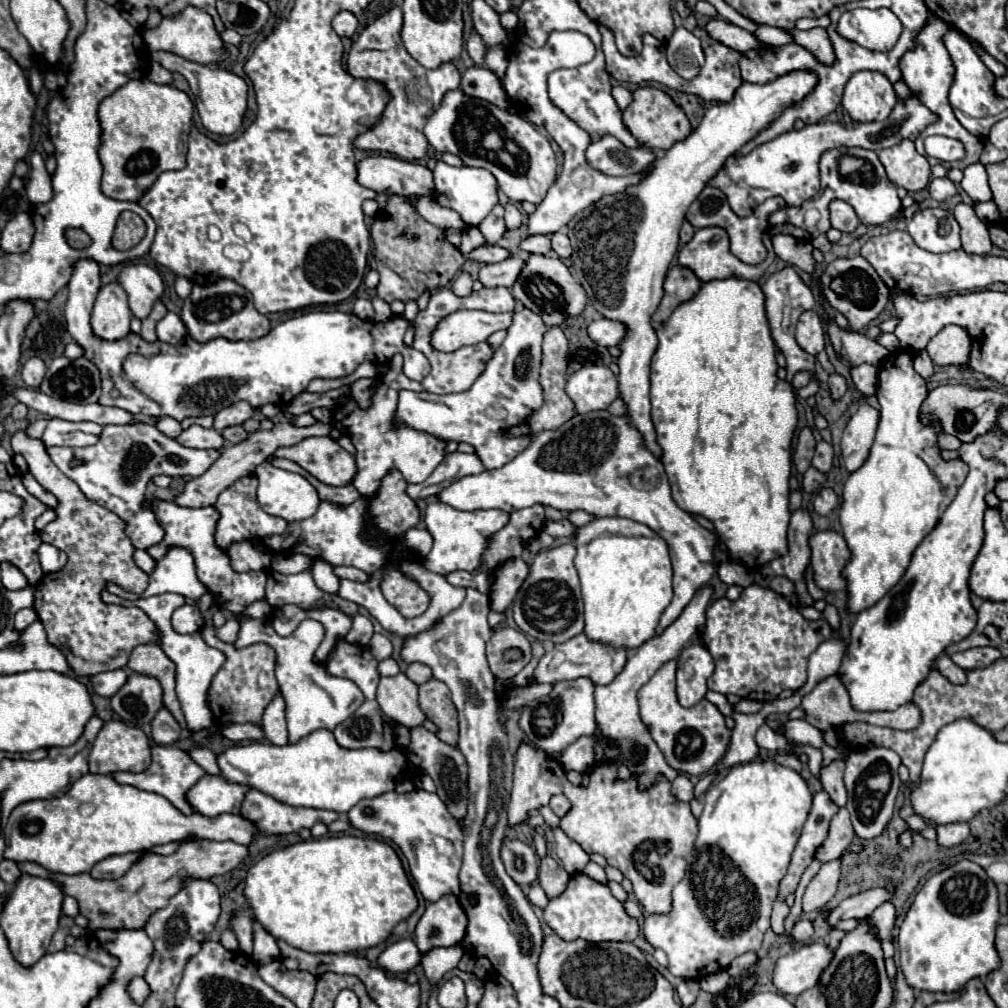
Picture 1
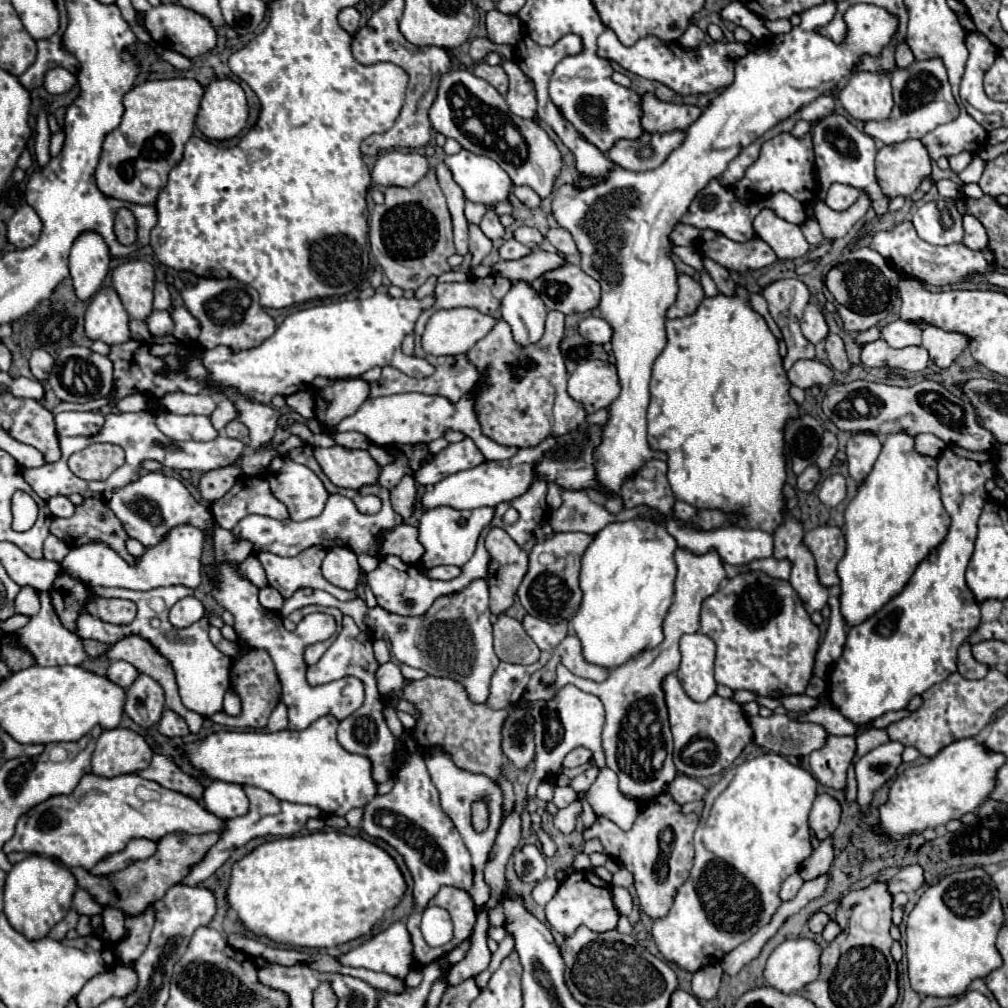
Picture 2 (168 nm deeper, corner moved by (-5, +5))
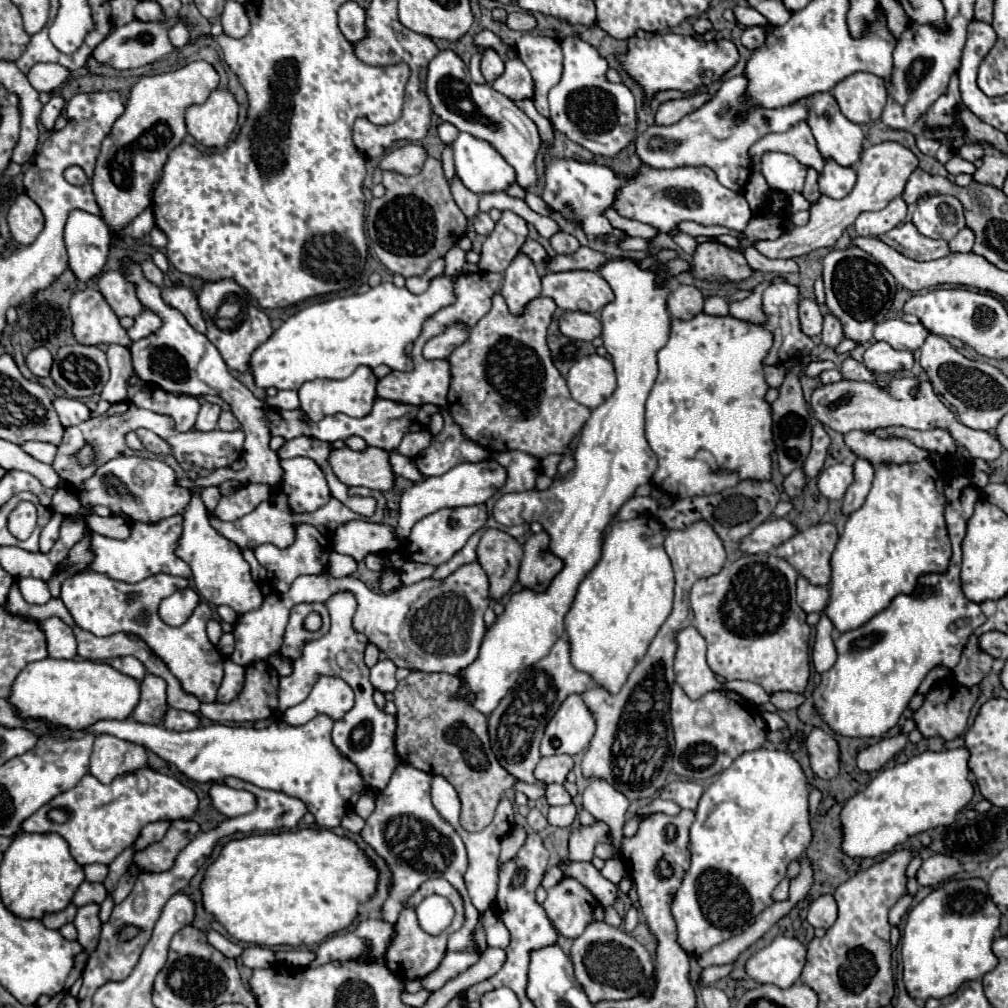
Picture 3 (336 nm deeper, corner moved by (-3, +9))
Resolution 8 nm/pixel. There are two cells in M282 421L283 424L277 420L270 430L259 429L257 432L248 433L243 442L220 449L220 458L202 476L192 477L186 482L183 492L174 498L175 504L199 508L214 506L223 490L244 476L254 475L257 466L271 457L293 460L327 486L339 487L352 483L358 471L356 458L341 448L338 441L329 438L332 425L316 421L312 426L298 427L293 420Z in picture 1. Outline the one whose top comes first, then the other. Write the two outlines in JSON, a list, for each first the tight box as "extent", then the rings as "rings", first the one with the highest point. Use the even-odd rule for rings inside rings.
[{"extent":[174,419,332,508],"rings":[[[283,419],[282,421],[283,424],[277,420],[274,424],[275,426],[270,430],[259,429],[257,432],[248,433],[248,437],[243,442],[220,449],[220,458],[202,476],[192,477],[191,480],[186,482],[183,492],[174,498],[175,504],[199,508],[214,506],[223,490],[226,490],[226,488],[229,488],[229,486],[244,476],[254,475],[257,466],[265,462],[265,460],[270,460],[280,447],[293,446],[298,444],[298,442],[302,442],[304,438],[311,436],[328,436],[332,427],[330,424],[318,421],[308,427],[295,426],[293,420]]]},{"extent":[275,436,357,486],"rings":[[[311,436],[293,446],[280,447],[275,458],[293,460],[327,486],[345,486],[357,475],[354,455],[329,436]]]}]

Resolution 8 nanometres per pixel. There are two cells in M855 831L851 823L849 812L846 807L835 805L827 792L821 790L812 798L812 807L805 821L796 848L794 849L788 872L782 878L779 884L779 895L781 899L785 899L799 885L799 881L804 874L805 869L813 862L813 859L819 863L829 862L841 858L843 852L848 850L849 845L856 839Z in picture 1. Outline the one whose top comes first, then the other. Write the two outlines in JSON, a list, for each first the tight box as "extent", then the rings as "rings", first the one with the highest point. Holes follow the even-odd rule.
[{"extent":[779,790,839,899],"rings":[[[823,790],[812,798],[812,807],[794,849],[788,872],[779,884],[779,898],[785,899],[799,885],[805,869],[813,862],[815,852],[827,838],[831,819],[839,807]]]},{"extent":[814,807,856,863],"rings":[[[839,807],[831,819],[828,836],[815,852],[814,859],[819,863],[840,859],[856,838],[849,812],[846,807]]]}]

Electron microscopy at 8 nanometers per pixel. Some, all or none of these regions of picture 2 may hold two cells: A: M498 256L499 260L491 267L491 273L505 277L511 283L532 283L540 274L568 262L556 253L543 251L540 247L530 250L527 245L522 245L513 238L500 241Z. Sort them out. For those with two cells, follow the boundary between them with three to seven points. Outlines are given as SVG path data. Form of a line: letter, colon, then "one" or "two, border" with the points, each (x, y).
A: two, border (531, 251), (518, 258), (499, 260)

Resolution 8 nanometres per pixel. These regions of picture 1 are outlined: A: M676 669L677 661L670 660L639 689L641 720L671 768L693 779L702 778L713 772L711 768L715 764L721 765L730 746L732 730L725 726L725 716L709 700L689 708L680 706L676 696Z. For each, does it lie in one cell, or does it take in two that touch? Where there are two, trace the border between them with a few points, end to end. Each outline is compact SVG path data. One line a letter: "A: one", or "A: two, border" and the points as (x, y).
A: one

